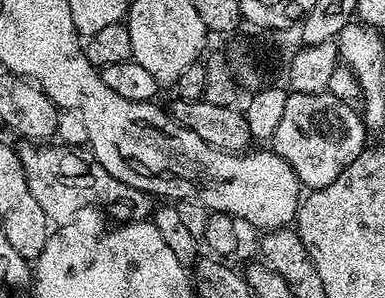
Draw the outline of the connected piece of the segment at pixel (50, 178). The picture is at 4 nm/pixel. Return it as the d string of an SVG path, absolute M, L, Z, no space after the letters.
M23 144L18 147L29 192L33 192L37 204L41 204L41 212L45 212L47 219L55 220L62 214L75 216L80 212L87 212L83 210L89 209L90 206L100 206L101 209L108 210L113 217L119 218L115 220L143 220L152 213L153 198L146 190L138 190L109 176L109 172L101 168L99 161L91 159L90 162L87 158L79 157L78 149L62 144L51 145Z

